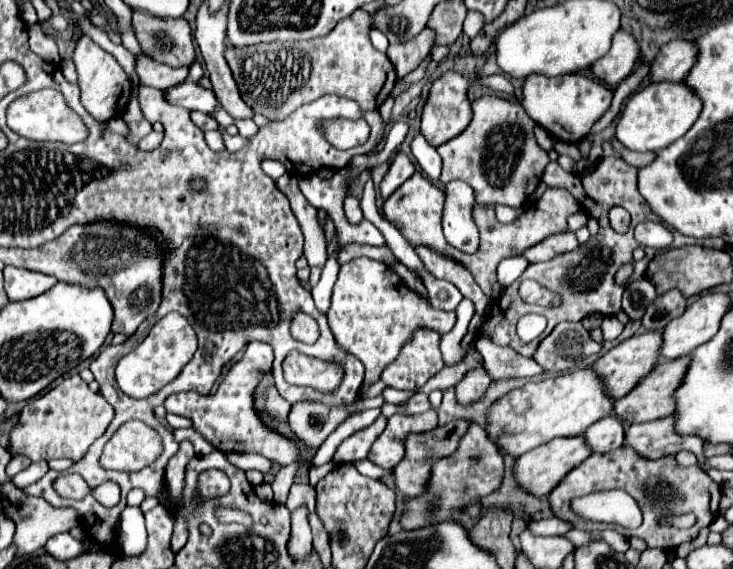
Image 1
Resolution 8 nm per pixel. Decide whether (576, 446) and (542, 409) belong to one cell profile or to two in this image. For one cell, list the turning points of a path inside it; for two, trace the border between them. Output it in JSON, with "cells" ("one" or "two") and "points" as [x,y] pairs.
{"cells":"two","points":[[517,457],[523,456],[526,452],[546,444],[546,442],[557,437],[584,435]]}

